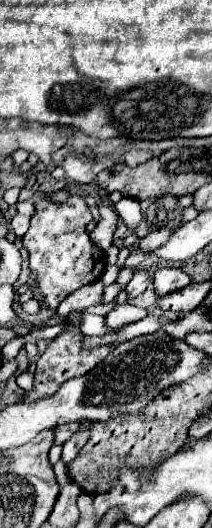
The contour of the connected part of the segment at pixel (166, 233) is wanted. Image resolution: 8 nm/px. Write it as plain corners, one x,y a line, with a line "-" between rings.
161,227
153,233
149,233
145,239
139,241
139,247
135,251
139,253
147,253
147,251
155,251
157,247
161,247
165,241
169,241
169,237
175,233
175,227

